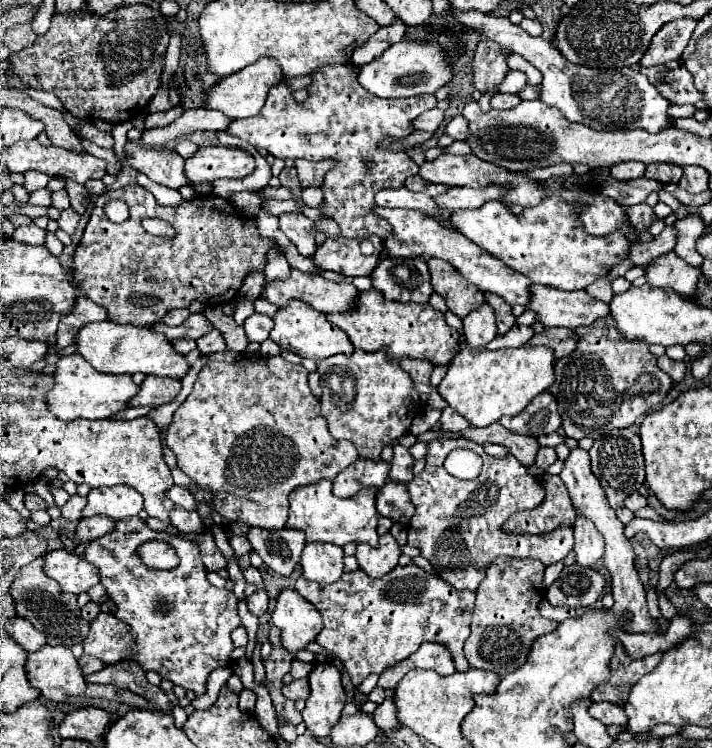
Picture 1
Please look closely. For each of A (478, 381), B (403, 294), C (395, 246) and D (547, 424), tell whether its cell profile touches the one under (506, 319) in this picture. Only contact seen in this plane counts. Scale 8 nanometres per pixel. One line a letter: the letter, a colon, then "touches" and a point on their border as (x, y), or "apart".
A: apart
B: apart
C: touches (499, 296)
D: apart

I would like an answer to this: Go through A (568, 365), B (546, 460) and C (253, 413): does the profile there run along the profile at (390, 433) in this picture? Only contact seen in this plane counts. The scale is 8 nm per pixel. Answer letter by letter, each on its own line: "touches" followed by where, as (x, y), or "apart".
A: apart
B: apart
C: touches (331, 433)

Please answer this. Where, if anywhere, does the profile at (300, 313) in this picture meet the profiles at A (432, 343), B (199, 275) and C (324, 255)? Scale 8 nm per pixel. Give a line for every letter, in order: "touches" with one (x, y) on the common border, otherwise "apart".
A: touches (341, 330)
B: apart
C: apart

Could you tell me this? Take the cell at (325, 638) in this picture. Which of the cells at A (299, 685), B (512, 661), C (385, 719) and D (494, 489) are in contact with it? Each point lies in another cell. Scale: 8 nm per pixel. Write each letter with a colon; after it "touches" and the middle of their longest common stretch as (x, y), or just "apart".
A: apart
B: touches (470, 632)
C: apart
D: touches (452, 585)

